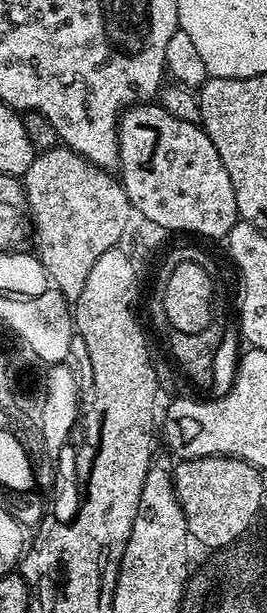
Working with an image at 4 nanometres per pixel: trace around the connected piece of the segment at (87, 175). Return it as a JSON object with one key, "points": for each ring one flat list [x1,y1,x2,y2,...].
{"points":[[58,145,34,157,23,176,23,199,24,202,29,202,27,211,31,216,31,243,33,239,37,246,35,254,45,266,52,286,69,301,77,300,79,293,83,293,91,265,95,265,95,261,99,261,103,253,118,246,122,242,120,239,124,235,126,238,131,227,131,204,127,193,120,182,109,175,112,174,108,170,90,163,69,147]]}

